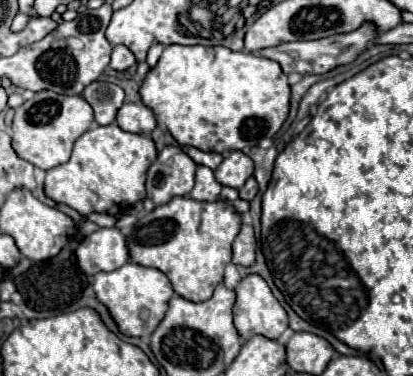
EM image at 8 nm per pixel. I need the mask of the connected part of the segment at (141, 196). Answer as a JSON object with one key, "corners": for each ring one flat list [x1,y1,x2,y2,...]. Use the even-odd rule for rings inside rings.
{"corners":[[117,124,93,126,77,138,69,162,47,170,45,194,83,216,93,212,119,216,145,200,145,174,155,158,157,148,149,136,123,132]]}

